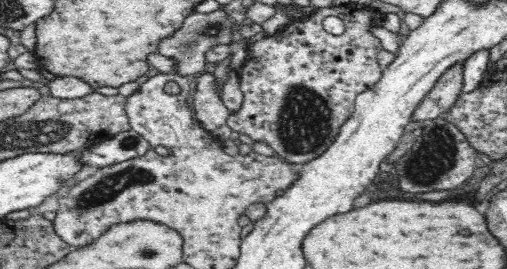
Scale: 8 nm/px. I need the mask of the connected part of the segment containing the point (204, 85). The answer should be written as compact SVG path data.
M203 72L196 76L196 87L192 96L195 118L201 127L213 132L226 124L230 111L217 93L217 84L213 73Z

